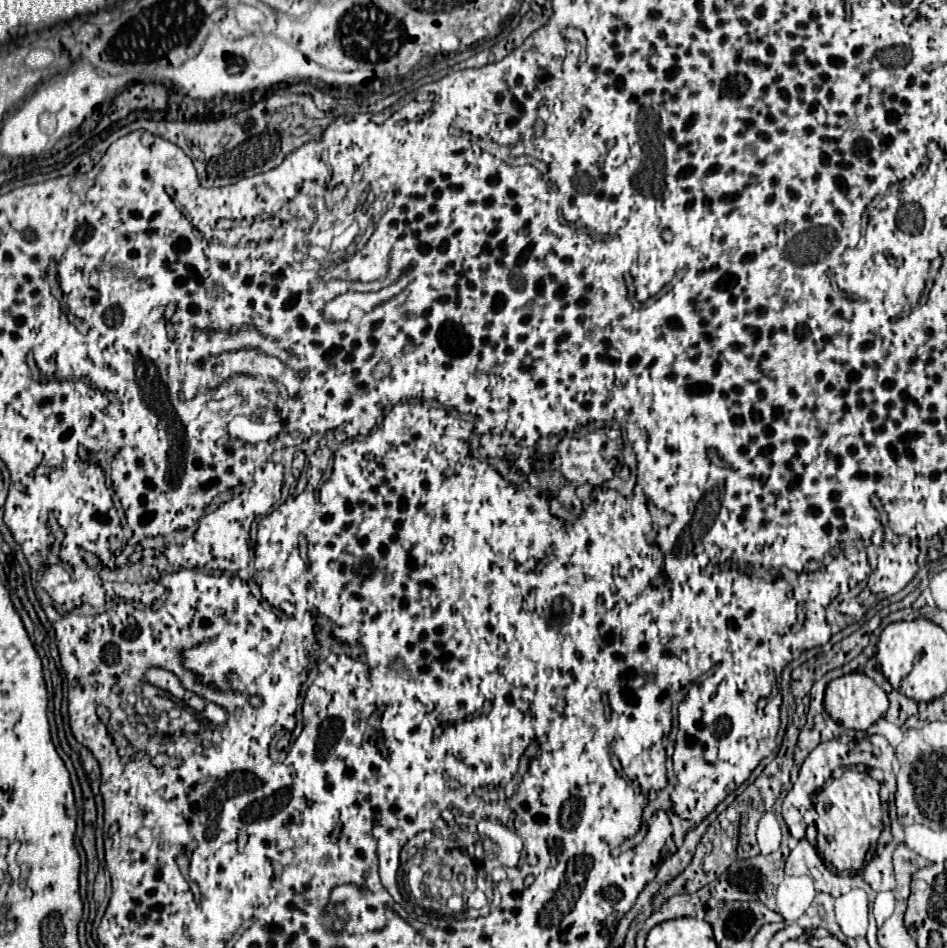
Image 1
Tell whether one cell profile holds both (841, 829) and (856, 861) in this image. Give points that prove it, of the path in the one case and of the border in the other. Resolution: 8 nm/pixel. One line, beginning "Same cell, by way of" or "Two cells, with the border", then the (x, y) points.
Same cell, by way of (851, 844)

